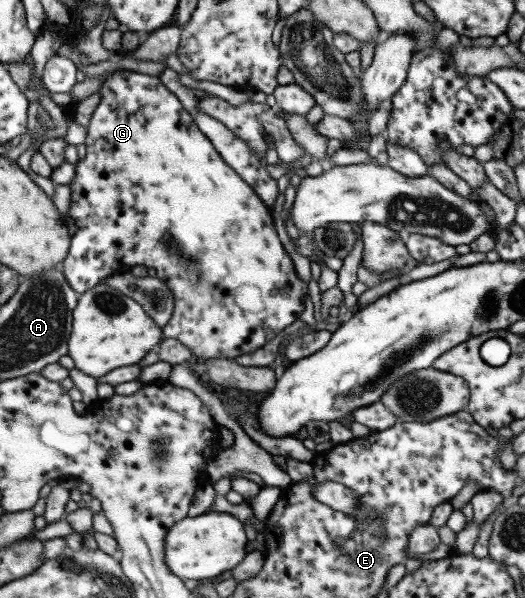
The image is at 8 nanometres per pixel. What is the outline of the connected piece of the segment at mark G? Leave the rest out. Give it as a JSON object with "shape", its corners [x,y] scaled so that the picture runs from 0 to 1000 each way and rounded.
{"shape":[[[230,117],[206,130],[198,142],[189,147],[192,169],[185,182],[177,187],[168,209],[168,226],[162,242],[166,244],[166,259],[160,266],[150,266],[143,273],[143,299],[131,309],[135,316],[135,343],[130,360],[122,363],[126,370],[139,366],[147,390],[135,396],[128,430],[116,440],[116,448],[131,473],[143,488],[158,488],[181,482],[187,475],[200,470],[202,465],[225,457],[234,450],[234,443],[255,446],[257,443],[274,443],[291,446],[299,465],[307,467],[333,495],[333,517],[318,543],[309,547],[312,565],[330,565],[352,575],[364,584],[373,602],[390,602],[394,599],[448,599],[467,590],[482,590],[486,585],[501,580],[509,570],[520,567],[547,543],[554,543],[570,533],[581,517],[577,497],[587,487],[587,475],[570,467],[562,453],[558,435],[550,423],[543,420],[528,385],[524,385],[522,366],[516,358],[516,348],[509,346],[501,334],[486,323],[486,318],[421,263],[410,251],[406,239],[377,216],[366,194],[356,189],[341,162],[326,156],[314,142],[301,132],[284,125],[272,125],[253,119]]]}

